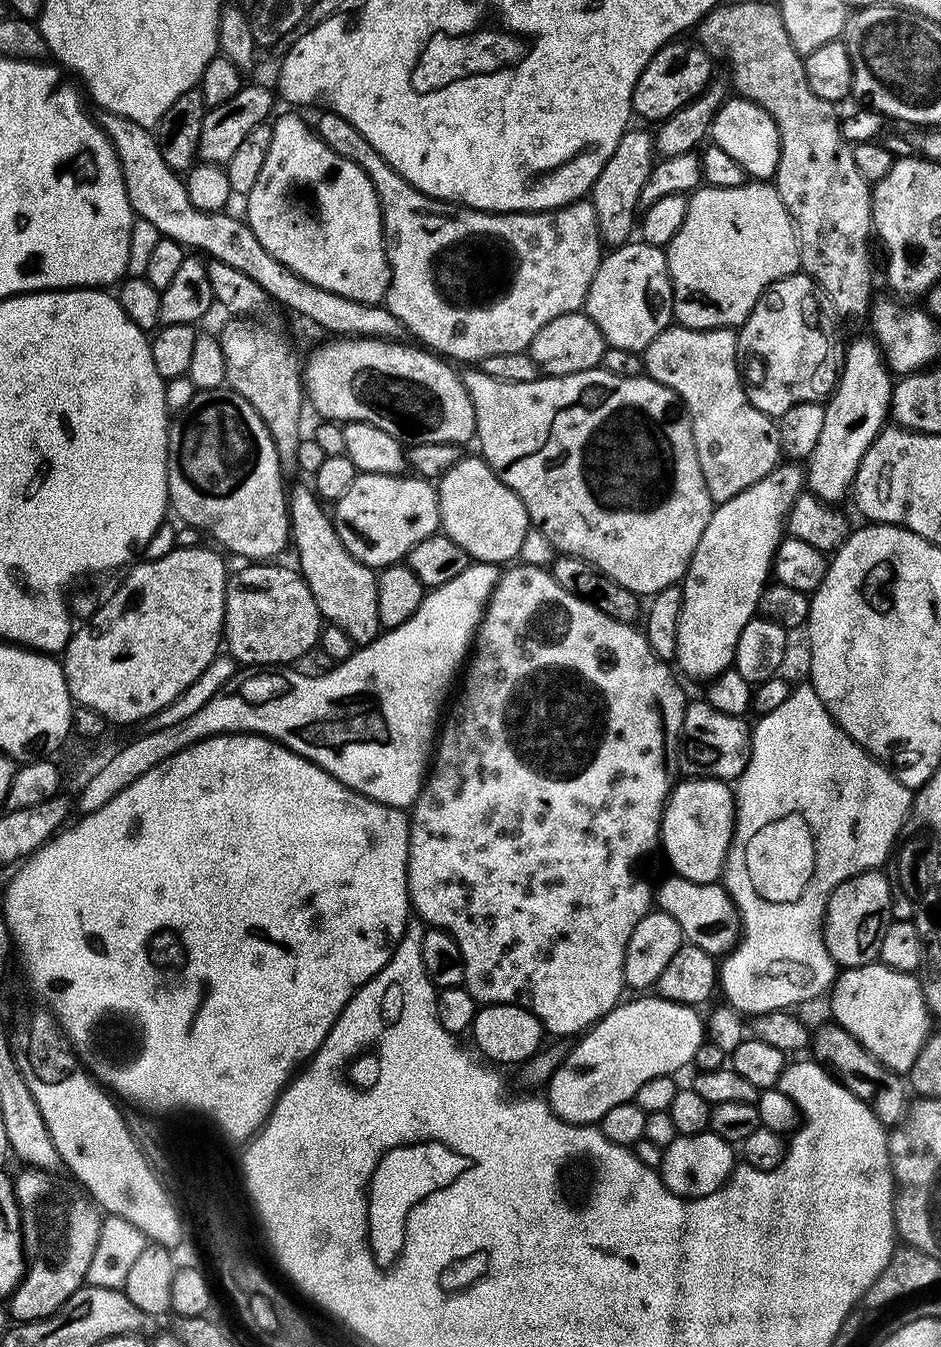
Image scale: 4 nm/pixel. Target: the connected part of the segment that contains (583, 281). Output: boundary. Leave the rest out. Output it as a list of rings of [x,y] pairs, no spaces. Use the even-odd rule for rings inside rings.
[[[331,110],[323,114],[325,116],[314,124],[320,139],[332,151],[332,155],[351,162],[368,175],[380,200],[384,238],[391,245],[387,249],[388,267],[392,270],[392,280],[382,301],[383,307],[388,308],[394,318],[402,321],[405,329],[409,333],[413,332],[423,347],[452,362],[480,362],[476,360],[488,360],[491,356],[512,356],[515,352],[523,353],[530,346],[534,334],[538,334],[546,322],[567,312],[583,309],[590,282],[602,259],[598,214],[591,199],[578,199],[555,209],[551,214],[525,212],[513,215],[512,224],[506,225],[504,232],[464,232],[468,228],[464,220],[450,221],[448,232],[432,232],[433,201],[418,194],[411,184],[407,184],[352,123]],[[427,236],[428,252],[432,256],[450,255],[452,243],[456,243],[456,260],[432,260],[429,264],[420,260],[420,240]]]

